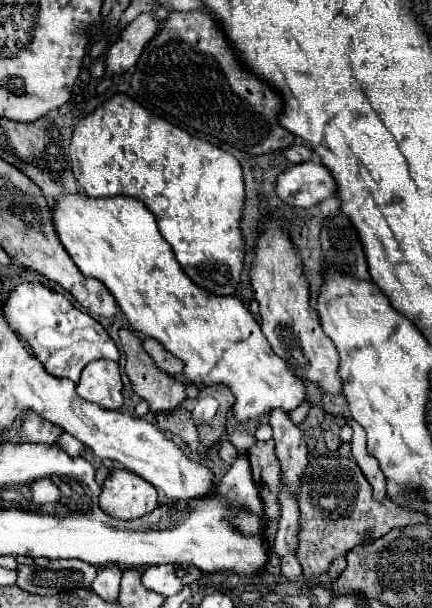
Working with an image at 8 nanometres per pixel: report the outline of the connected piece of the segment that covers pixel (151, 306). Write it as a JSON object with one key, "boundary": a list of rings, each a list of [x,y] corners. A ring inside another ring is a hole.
{"boundary":[[[62,194],[52,208],[52,222],[58,240],[80,268],[84,276],[98,278],[114,294],[120,310],[128,318],[130,326],[142,334],[158,340],[168,352],[184,362],[184,376],[200,386],[226,384],[236,396],[234,414],[236,418],[250,420],[258,418],[266,410],[282,408],[294,410],[306,398],[306,390],[300,378],[296,378],[286,362],[274,354],[266,336],[260,330],[258,320],[235,295],[218,296],[198,288],[178,264],[170,244],[160,236],[154,214],[136,198],[130,196],[106,196],[90,198],[86,194]]]}

